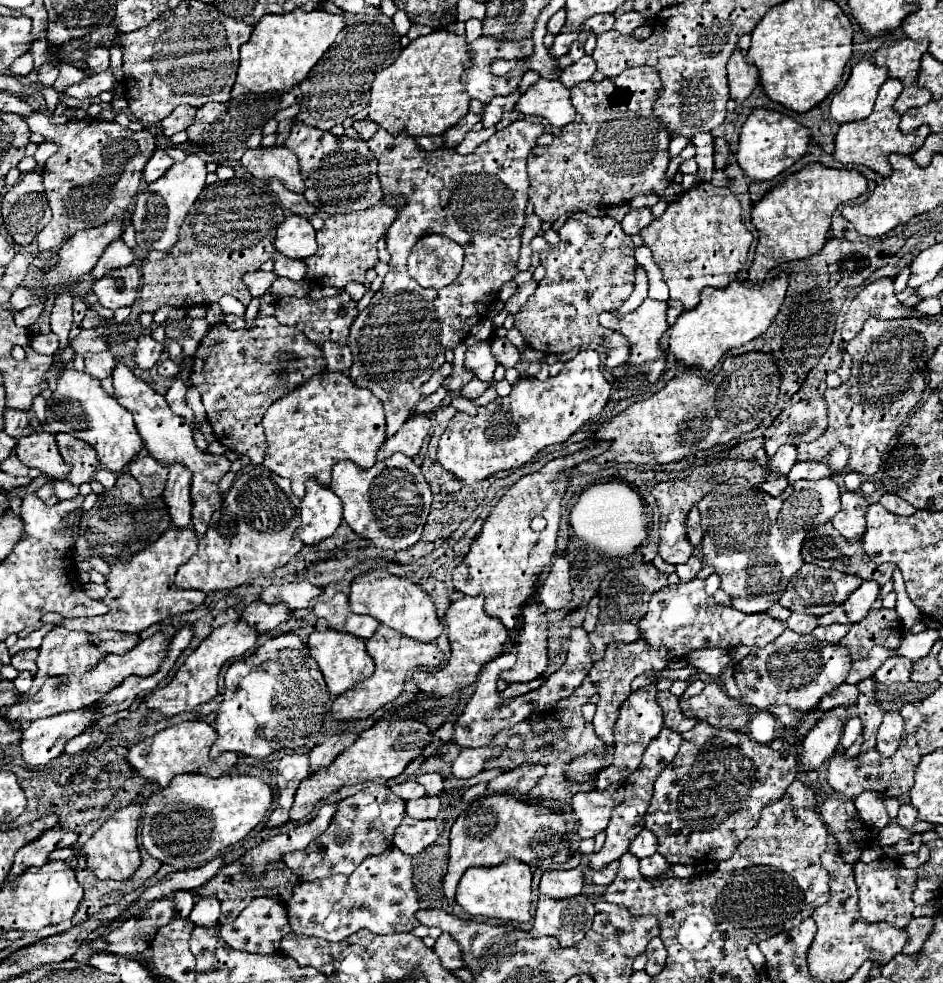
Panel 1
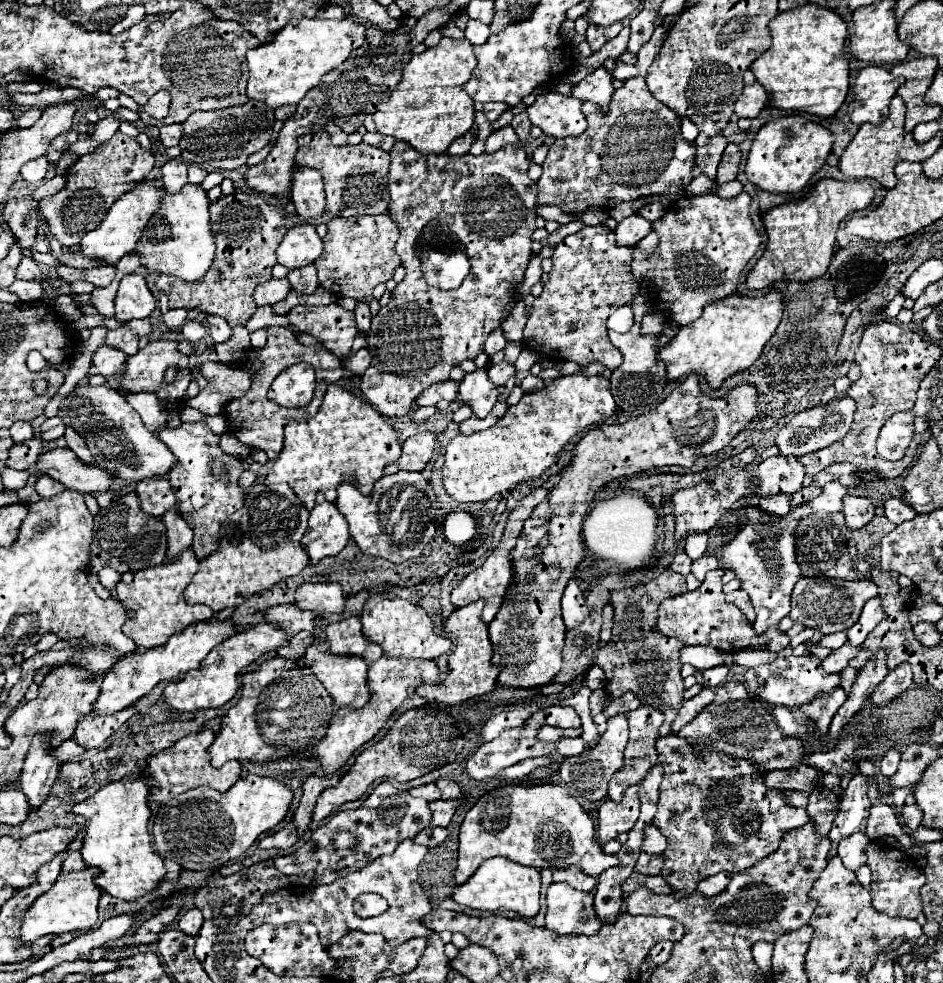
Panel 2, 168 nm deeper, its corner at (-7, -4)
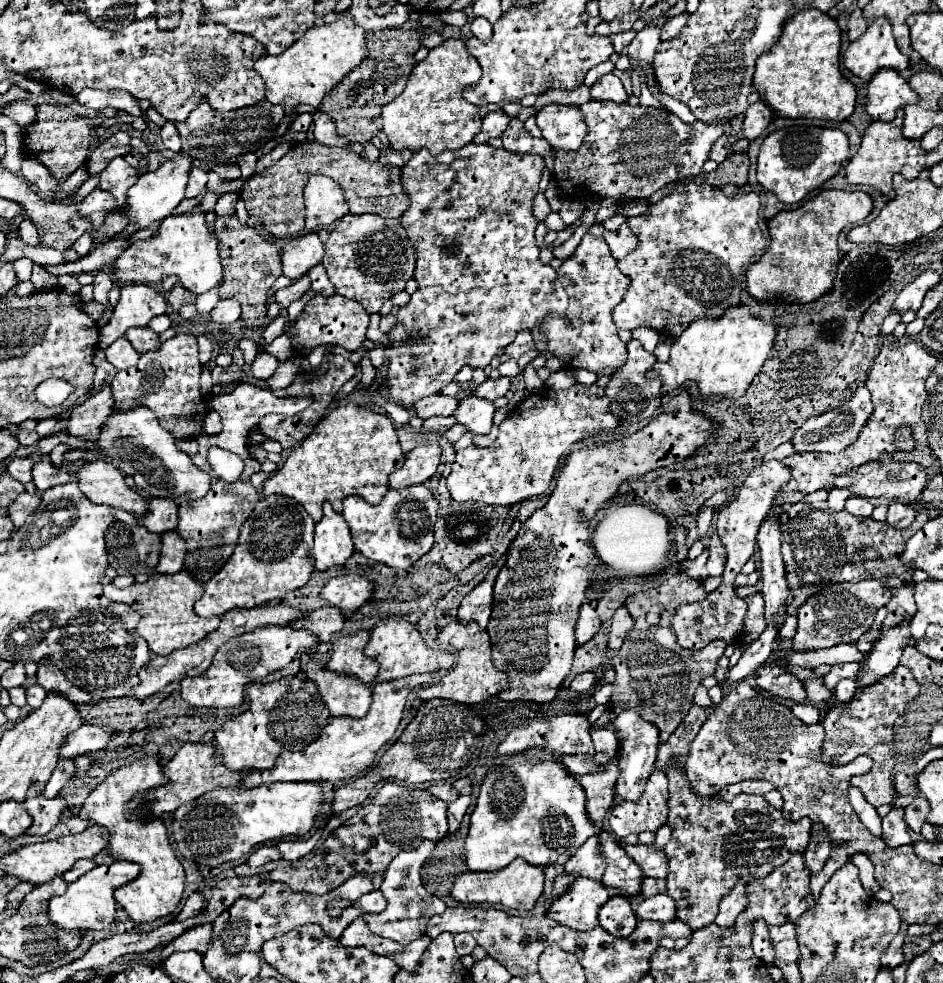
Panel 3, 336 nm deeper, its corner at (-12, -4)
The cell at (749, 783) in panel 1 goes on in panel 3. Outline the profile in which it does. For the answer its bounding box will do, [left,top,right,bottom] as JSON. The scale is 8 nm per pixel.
[664,770,810,930]

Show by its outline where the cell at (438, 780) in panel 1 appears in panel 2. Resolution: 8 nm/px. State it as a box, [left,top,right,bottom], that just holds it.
[435,778,459,800]

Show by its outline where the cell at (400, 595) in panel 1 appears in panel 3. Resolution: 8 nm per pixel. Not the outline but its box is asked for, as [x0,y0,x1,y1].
[364,618,454,684]

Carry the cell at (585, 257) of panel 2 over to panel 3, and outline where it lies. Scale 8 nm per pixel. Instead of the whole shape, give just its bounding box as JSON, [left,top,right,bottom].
[540,234,630,372]

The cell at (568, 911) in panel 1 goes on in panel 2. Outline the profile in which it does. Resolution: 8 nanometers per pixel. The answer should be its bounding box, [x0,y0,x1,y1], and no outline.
[545,884,601,936]

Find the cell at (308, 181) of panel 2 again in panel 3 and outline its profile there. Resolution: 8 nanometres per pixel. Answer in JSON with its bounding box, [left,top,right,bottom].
[304,176,350,232]

